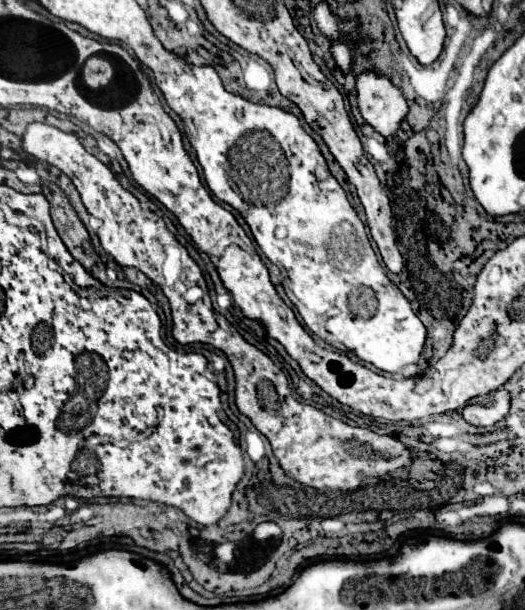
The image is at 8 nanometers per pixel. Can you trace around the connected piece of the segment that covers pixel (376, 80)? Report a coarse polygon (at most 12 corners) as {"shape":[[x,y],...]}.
{"shape":[[375,71],[357,77],[367,123],[393,135],[409,111],[403,93]]}

